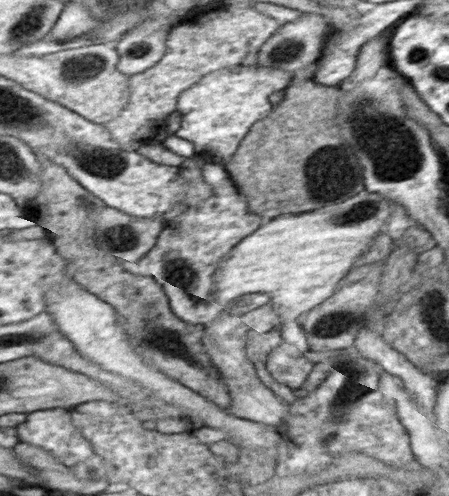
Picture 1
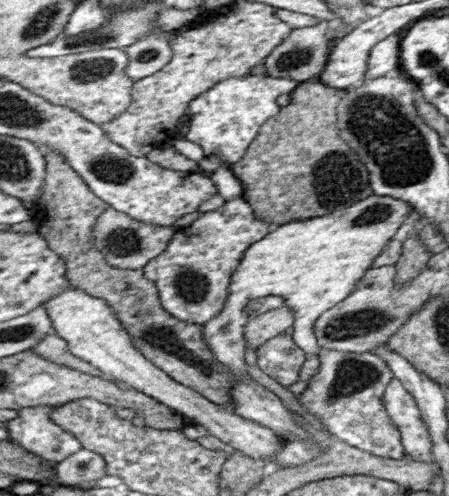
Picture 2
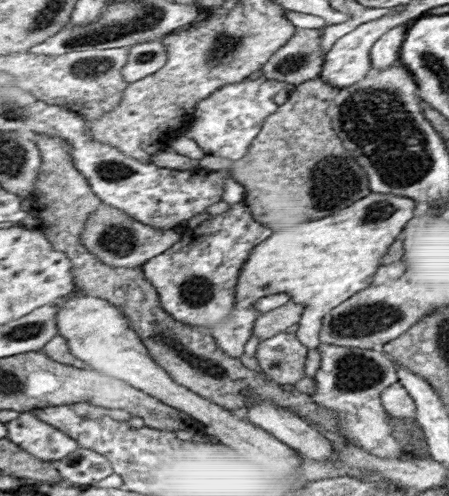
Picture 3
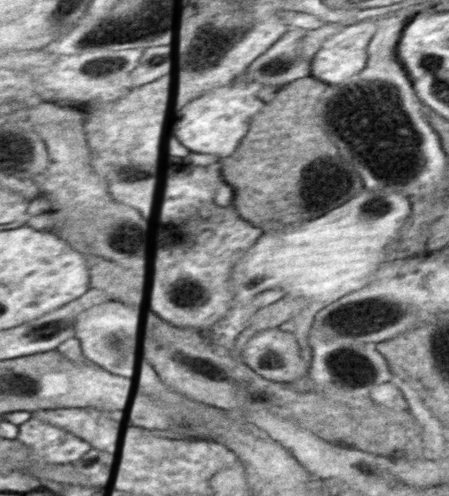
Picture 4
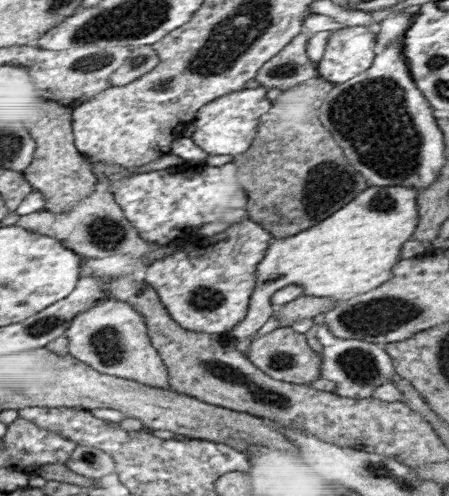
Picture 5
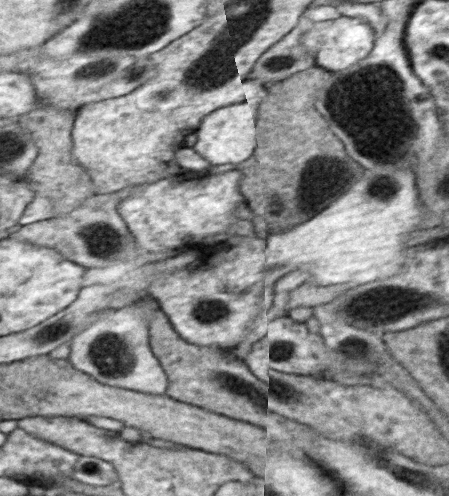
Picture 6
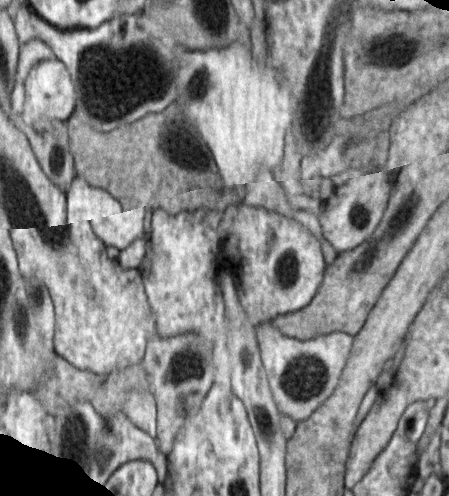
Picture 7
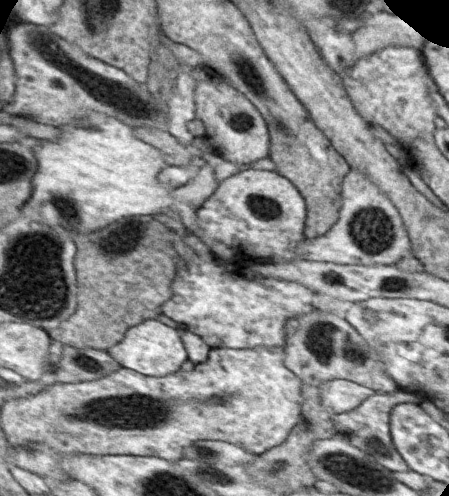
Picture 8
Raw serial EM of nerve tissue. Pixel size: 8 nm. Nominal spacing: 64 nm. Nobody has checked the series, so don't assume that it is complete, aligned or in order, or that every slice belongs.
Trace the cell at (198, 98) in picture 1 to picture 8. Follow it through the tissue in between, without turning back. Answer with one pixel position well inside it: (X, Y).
(153, 347)

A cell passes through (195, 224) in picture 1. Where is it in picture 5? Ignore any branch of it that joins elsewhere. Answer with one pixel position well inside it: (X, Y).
(210, 288)

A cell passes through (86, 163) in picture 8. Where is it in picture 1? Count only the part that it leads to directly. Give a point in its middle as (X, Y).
(298, 261)

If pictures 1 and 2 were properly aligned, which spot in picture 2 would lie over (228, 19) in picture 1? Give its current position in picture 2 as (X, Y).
(237, 23)

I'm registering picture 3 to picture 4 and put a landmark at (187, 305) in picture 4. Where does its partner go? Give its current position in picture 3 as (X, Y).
(201, 307)

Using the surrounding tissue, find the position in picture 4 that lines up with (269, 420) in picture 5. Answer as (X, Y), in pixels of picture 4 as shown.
(262, 419)

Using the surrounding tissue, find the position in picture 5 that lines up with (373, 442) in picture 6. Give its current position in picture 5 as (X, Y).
(374, 452)

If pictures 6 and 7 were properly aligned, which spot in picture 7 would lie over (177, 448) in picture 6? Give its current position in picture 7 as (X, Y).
(409, 337)

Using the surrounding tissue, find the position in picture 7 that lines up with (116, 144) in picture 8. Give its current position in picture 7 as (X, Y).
(272, 112)

